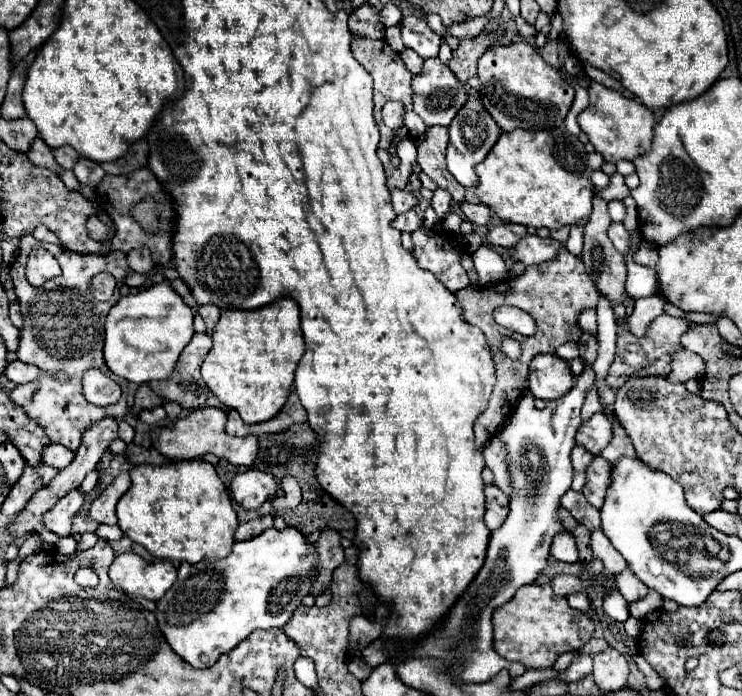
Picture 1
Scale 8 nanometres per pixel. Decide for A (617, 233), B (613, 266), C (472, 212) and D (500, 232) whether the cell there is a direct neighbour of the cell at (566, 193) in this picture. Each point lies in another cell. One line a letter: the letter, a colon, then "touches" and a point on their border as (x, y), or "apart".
A: apart
B: touches (591, 205)
C: touches (487, 206)
D: touches (515, 223)

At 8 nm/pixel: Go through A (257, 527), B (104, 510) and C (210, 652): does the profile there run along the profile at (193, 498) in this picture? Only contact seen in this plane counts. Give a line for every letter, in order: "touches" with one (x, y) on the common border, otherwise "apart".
A: touches (235, 532)
B: touches (121, 496)
C: touches (211, 560)

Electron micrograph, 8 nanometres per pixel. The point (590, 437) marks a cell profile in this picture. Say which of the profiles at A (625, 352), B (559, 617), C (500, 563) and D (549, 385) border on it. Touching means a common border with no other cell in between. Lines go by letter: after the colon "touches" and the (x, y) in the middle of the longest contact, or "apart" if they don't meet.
A: apart
B: apart
C: touches (576, 433)
D: apart

